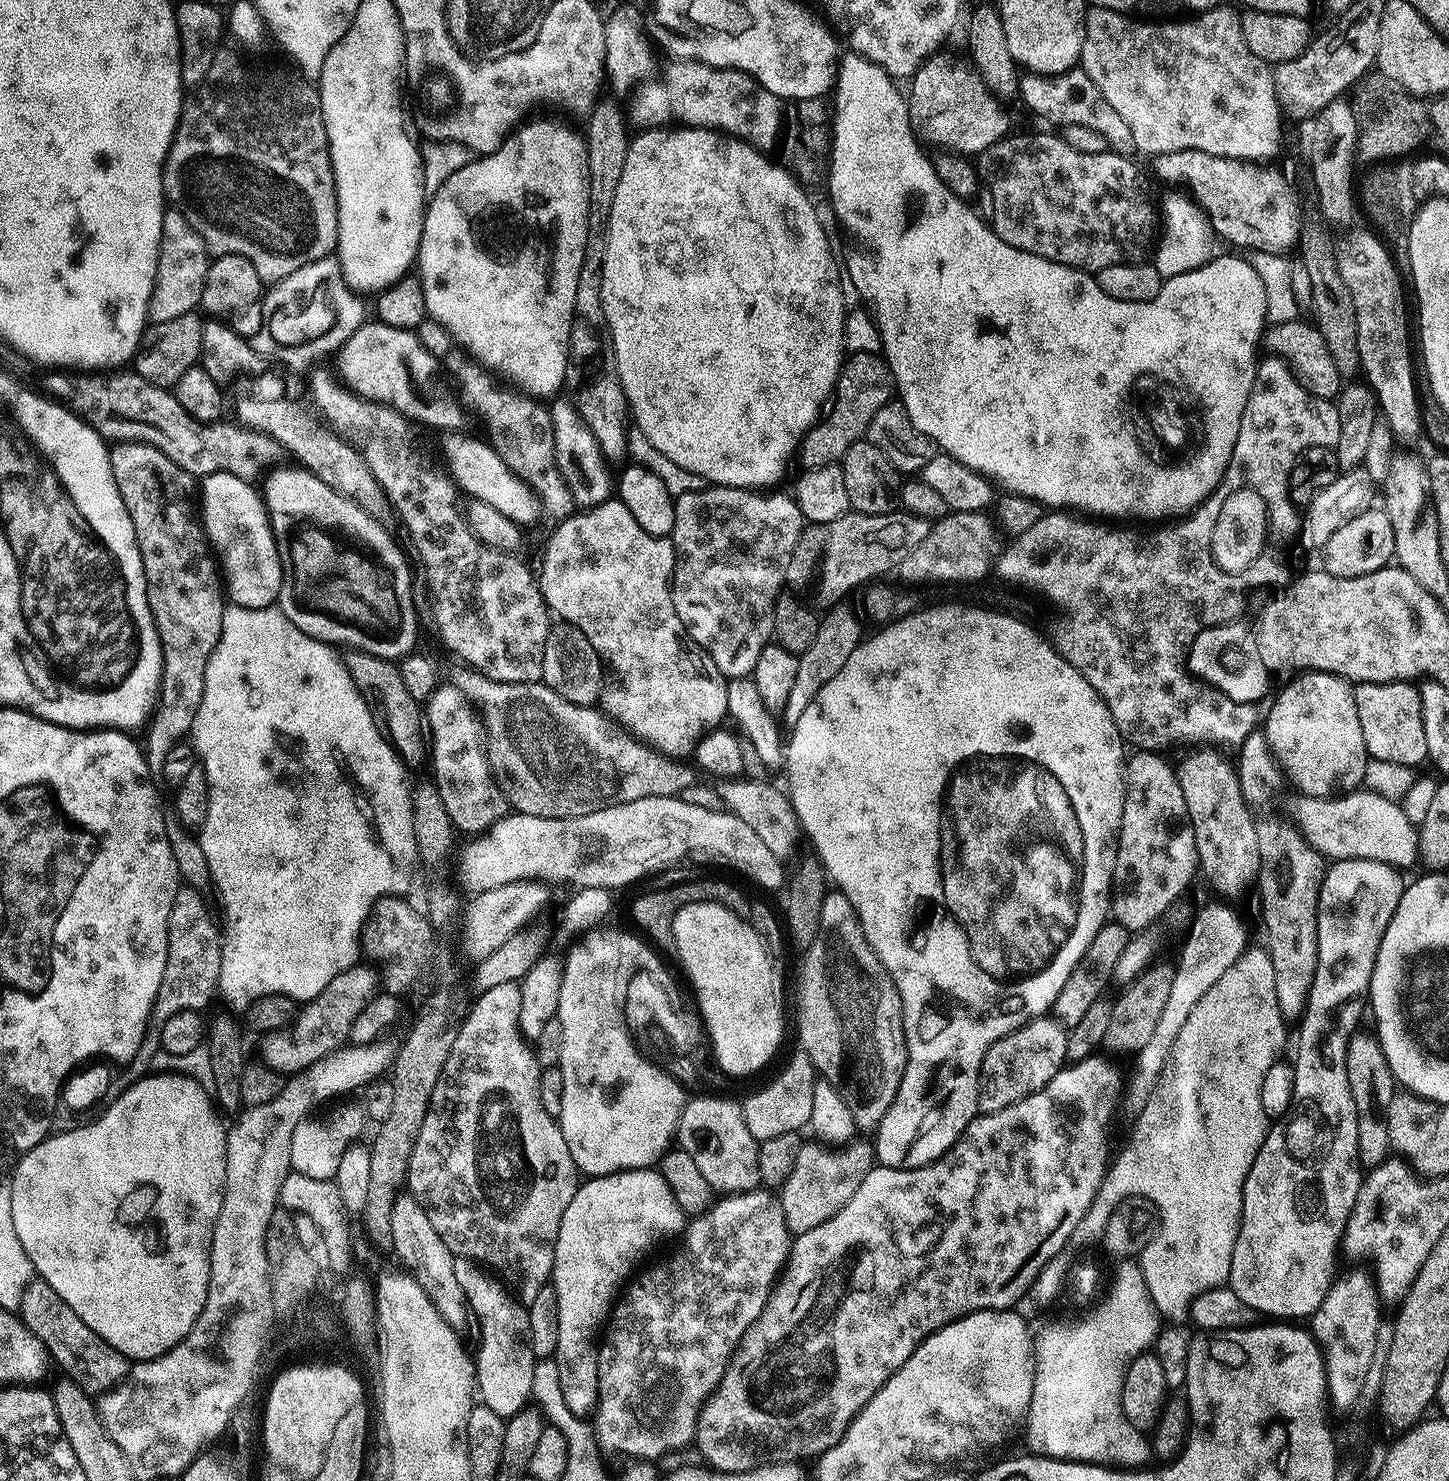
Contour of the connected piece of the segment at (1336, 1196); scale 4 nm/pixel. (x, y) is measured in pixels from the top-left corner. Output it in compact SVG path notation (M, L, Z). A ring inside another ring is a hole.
M1337 860L1327 865L1324 881L1320 887L1320 893L1318 894L1318 914L1316 915L1316 925L1318 926L1318 966L1316 967L1316 973L1314 974L1314 982L1310 986L1310 994L1308 995L1308 1005L1304 1008L1304 1015L1300 1017L1298 1021L1298 1027L1300 1027L1300 1037L1296 1040L1296 1060L1294 1059L1294 1067L1296 1070L1296 1077L1294 1078L1294 1098L1292 1099L1292 1105L1288 1107L1288 1113L1284 1116L1279 1117L1269 1127L1266 1138L1262 1142L1262 1146L1258 1150L1258 1154L1254 1158L1254 1166L1250 1166L1250 1174L1246 1174L1246 1182L1244 1183L1244 1189L1242 1190L1242 1210L1240 1211L1240 1232L1236 1235L1236 1241L1234 1242L1234 1254L1232 1255L1232 1261L1230 1262L1230 1274L1228 1275L1228 1284L1234 1290L1234 1294L1238 1294L1238 1298L1242 1298L1242 1302L1246 1302L1246 1306L1253 1308L1257 1314L1266 1315L1268 1318L1292 1318L1288 1316L1304 1316L1304 1318L1311 1317L1313 1312L1316 1312L1319 1308L1319 1304L1322 1303L1323 1299L1326 1298L1328 1289L1331 1287L1334 1281L1334 1273L1332 1270L1336 1264L1336 1252L1338 1256L1338 1249L1341 1247L1344 1231L1348 1225L1348 1219L1350 1214L1354 1210L1354 1202L1358 1198L1358 1190L1360 1189L1360 1181L1362 1179L1362 1169L1360 1167L1360 1159L1356 1156L1358 1154L1358 1114L1356 1113L1356 1107L1354 1106L1354 1094L1350 1094L1350 1082L1346 1078L1346 1046L1350 1042L1350 1038L1357 1031L1356 1028L1360 1024L1360 1015L1366 1012L1366 1004L1364 1008L1364 999L1369 999L1370 989L1372 986L1372 975L1374 974L1374 962L1378 958L1378 946L1382 946L1382 934L1386 934L1386 926L1390 926L1390 918L1394 918L1394 910L1398 910L1398 902L1402 898L1406 887L1406 880L1403 880L1401 873L1397 869L1393 868L1391 864L1383 864L1377 860Z

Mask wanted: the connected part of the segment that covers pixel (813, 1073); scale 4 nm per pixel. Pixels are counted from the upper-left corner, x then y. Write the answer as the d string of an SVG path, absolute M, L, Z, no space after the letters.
M796 1050L792 1061L765 1088L750 1093L742 1100L746 1130L750 1130L758 1142L766 1138L778 1138L778 1134L800 1132L808 1124L810 1106L814 1106L817 1079L818 1073L812 1059L803 1050Z

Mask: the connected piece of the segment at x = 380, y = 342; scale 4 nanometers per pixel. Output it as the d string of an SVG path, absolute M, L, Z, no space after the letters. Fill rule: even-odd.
M365 322L335 353L335 371L343 387L372 400L375 404L385 404L394 411L401 412L409 422L417 420L428 428L460 430L465 427L466 412L455 399L443 396L436 389L432 379L438 372L438 360L418 342L415 331L398 330L379 322Z

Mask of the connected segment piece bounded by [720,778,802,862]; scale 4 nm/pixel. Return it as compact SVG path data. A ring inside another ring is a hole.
M747 778L723 781L720 791L725 807L741 818L750 830L754 830L754 834L757 834L761 841L773 851L776 858L785 862L789 861L789 857L798 848L799 840L802 840L802 829L787 791L781 787L779 789L770 783L770 780Z

